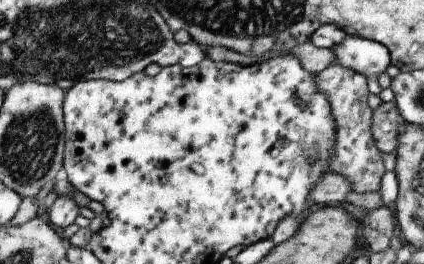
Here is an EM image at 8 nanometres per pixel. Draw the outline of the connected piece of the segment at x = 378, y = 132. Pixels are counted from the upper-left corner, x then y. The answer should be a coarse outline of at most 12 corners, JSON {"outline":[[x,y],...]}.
{"outline":[[393,101],[371,110],[371,134],[381,153],[395,151],[402,116]]}

